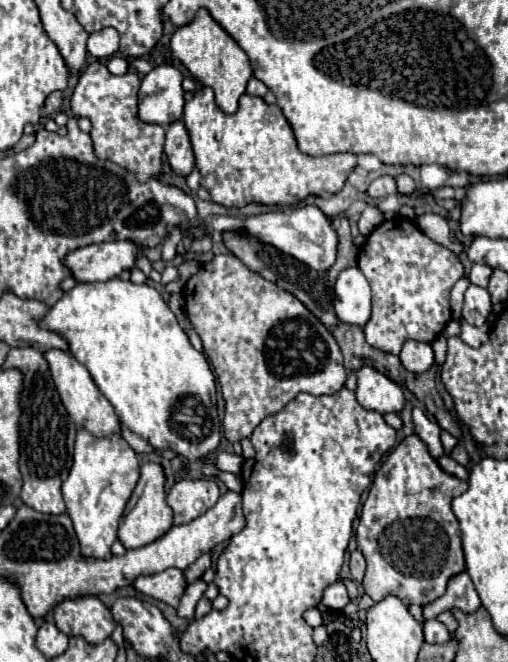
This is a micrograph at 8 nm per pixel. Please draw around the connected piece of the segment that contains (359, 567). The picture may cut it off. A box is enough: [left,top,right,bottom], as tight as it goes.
[349,550,367,582]

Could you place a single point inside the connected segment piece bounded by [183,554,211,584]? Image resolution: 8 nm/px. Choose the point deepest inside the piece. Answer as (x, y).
(194, 572)

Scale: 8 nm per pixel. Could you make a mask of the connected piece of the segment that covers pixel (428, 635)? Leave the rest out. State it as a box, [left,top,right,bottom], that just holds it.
[423,620,451,644]

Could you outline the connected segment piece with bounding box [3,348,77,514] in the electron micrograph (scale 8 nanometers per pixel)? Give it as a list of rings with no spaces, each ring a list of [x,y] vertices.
[[[11,348],[3,368],[17,368],[23,374],[21,460],[19,460],[23,474],[21,500],[43,514],[63,514],[65,502],[61,496],[61,484],[71,470],[77,426],[69,420],[65,406],[61,404],[61,398],[55,390],[47,360],[37,348]]]

